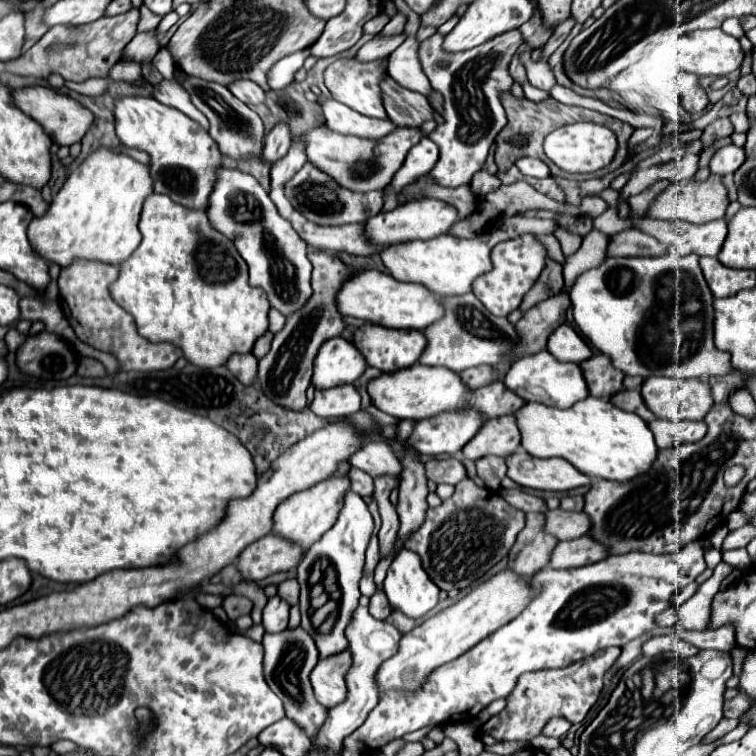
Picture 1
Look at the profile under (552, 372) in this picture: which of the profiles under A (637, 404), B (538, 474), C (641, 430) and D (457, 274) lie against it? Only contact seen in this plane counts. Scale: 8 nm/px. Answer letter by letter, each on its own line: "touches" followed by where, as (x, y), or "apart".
A: apart
B: apart
C: touches (555, 406)
D: apart

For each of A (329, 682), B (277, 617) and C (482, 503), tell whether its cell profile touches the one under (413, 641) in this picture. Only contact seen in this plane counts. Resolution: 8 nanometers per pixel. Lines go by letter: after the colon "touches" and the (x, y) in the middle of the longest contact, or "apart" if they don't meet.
A: apart
B: apart
C: touches (472, 585)

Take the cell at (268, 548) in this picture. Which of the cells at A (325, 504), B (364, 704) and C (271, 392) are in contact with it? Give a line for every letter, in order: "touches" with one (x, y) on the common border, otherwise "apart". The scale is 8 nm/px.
A: touches (289, 539)
B: apart
C: apart

